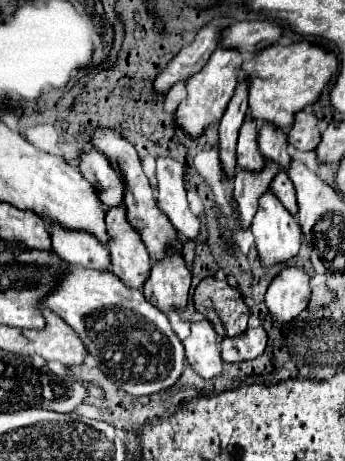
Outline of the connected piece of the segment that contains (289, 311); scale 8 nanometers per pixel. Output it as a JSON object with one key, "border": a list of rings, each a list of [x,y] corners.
{"border":[[[284,268],[266,292],[266,306],[278,326],[292,322],[310,302],[308,274],[300,268]]]}

